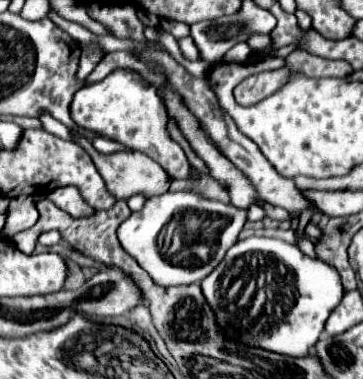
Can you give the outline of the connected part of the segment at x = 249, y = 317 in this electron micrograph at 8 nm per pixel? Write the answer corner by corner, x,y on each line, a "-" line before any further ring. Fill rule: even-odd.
250,237
238,241
216,265
216,269
202,281
202,295
206,297
210,309
214,309
216,327
232,329
232,333
238,333
236,343
282,353
288,357
306,357
324,331
328,315
342,301
344,287
334,267
322,259
310,259
296,245
284,243
280,239

